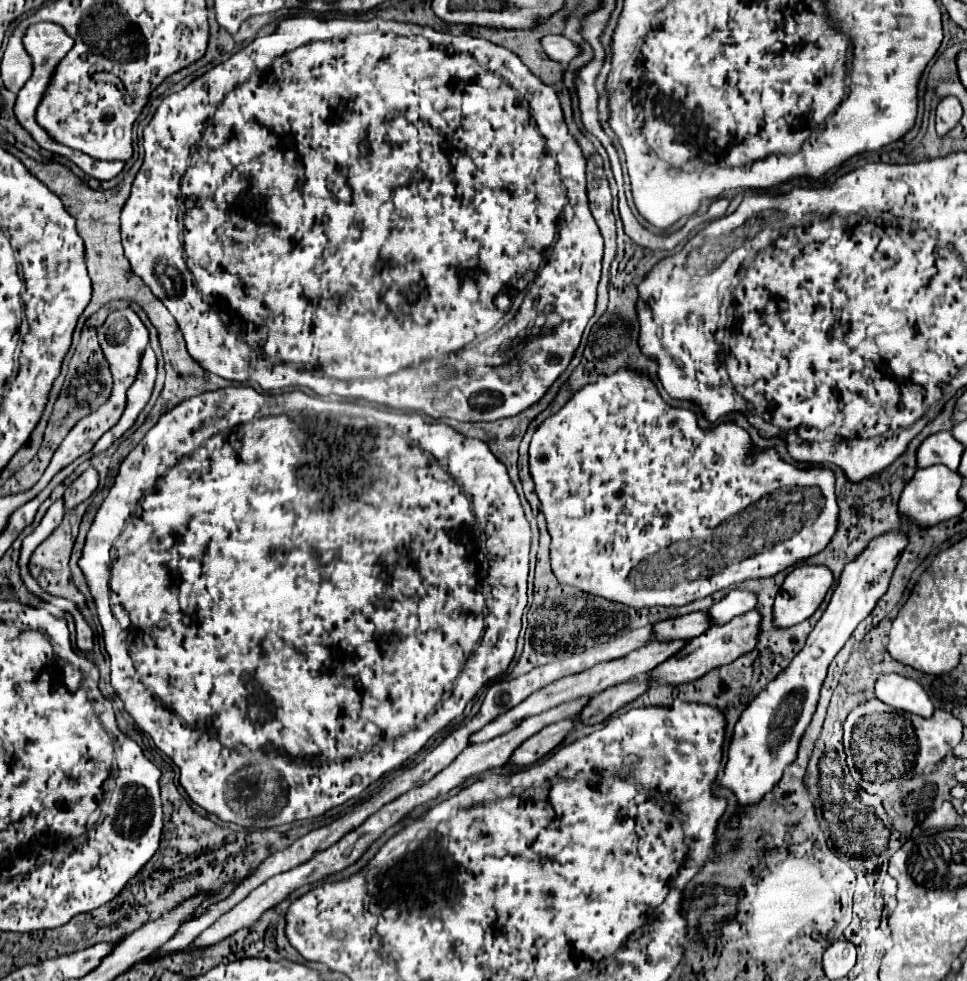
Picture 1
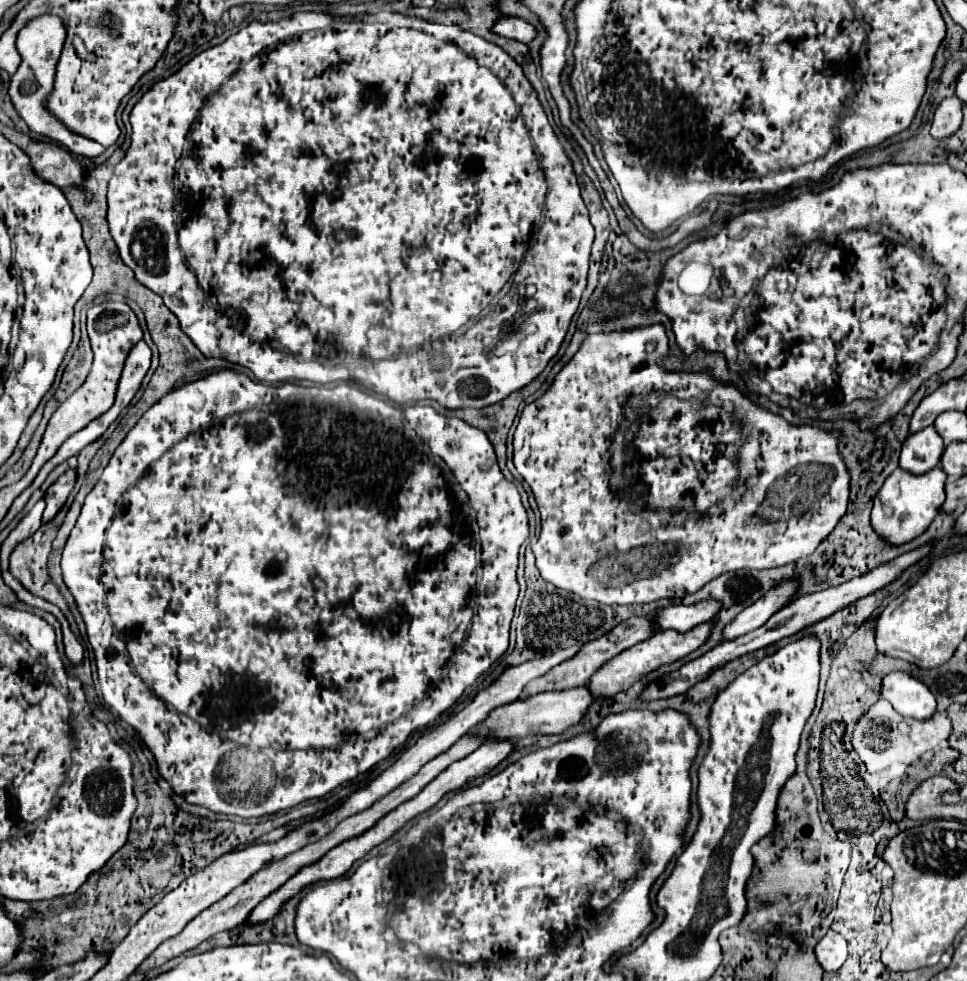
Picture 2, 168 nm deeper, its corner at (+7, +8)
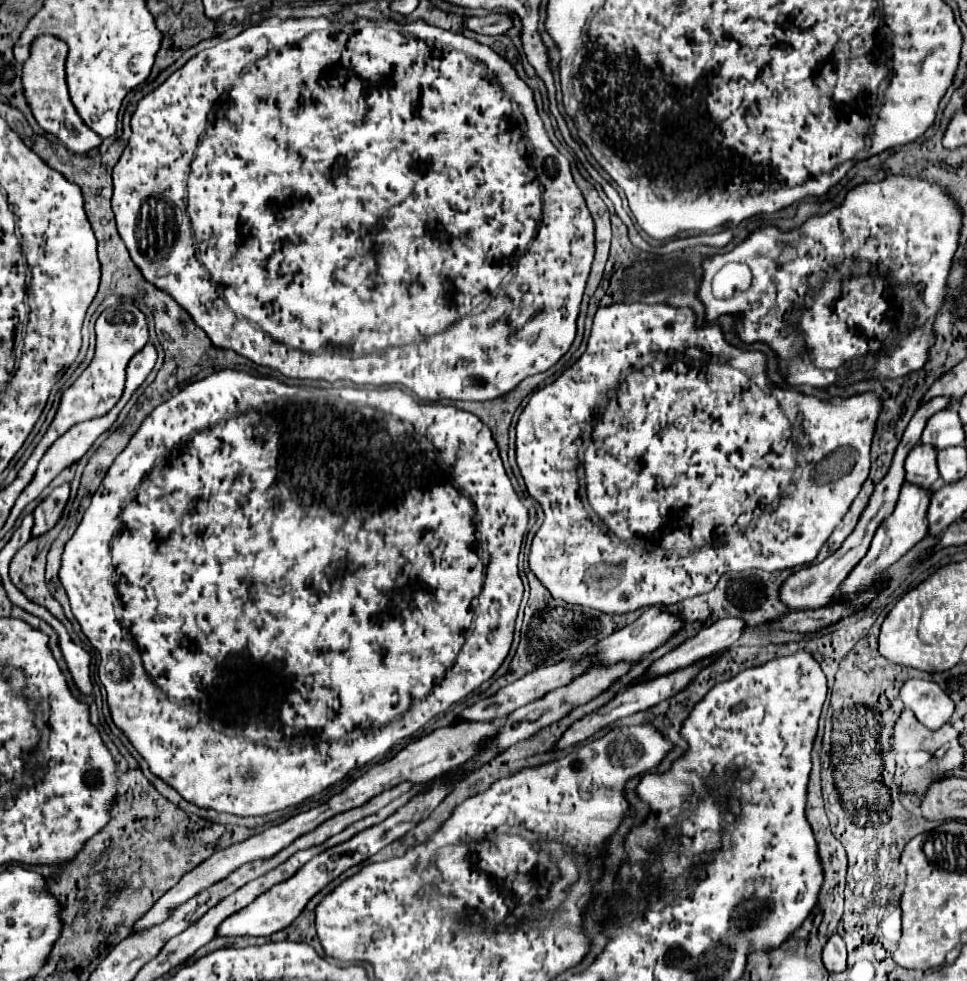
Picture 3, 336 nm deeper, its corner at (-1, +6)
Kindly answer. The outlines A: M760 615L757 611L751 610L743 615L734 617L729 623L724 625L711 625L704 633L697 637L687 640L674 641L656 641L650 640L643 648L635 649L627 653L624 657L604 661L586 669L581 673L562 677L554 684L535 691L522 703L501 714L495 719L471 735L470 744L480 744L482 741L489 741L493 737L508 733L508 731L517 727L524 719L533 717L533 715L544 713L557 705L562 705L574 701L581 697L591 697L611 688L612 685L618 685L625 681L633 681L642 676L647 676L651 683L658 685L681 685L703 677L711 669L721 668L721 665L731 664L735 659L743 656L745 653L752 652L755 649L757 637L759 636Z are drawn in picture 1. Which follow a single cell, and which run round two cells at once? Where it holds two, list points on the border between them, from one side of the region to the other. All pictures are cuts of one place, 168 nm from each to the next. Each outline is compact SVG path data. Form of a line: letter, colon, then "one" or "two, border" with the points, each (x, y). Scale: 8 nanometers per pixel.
A: two, border (686, 640), (681, 648), (665, 660), (662, 660), (647, 675)

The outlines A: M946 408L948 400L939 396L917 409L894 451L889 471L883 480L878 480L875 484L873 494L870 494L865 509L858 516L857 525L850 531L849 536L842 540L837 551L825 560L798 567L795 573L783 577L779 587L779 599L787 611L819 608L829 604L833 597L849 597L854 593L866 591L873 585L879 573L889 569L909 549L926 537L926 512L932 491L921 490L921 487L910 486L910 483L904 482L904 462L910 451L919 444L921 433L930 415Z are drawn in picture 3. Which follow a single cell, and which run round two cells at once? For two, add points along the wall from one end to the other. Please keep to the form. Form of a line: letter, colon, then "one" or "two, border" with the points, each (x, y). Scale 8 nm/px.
A: two, border (904, 482), (900, 487), (892, 511), (875, 530), (865, 553), (840, 581), (833, 596)

